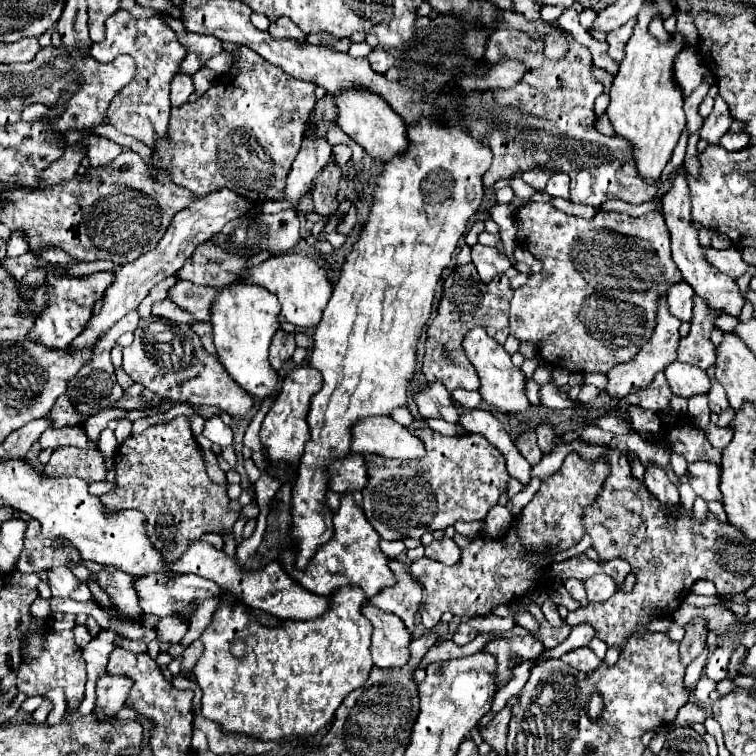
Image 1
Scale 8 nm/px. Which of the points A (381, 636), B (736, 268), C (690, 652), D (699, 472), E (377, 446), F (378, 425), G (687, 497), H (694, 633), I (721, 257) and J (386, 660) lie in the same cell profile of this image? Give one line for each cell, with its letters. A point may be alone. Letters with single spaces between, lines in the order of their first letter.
A J
B I
C H
D
E F
G

